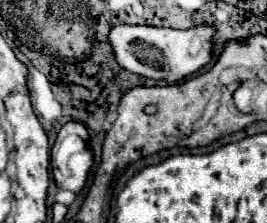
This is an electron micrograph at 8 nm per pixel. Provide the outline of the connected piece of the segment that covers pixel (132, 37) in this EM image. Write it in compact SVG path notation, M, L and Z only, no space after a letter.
M118 25L110 31L110 45L120 67L130 73L158 79L166 83L176 83L186 79L200 69L204 69L212 59L212 37L216 35L216 25L198 25L190 29L164 29L146 25Z

